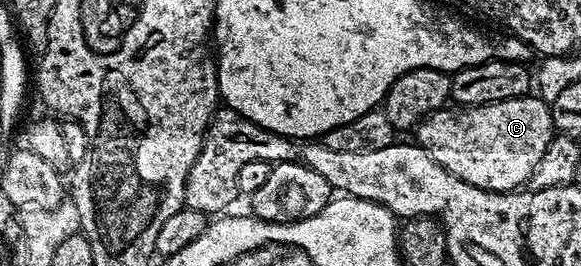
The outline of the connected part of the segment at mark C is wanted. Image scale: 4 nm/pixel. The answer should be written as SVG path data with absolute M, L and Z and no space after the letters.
M534 94L517 96L497 104L475 104L465 110L454 110L444 107L427 116L416 129L416 142L444 170L456 174L464 182L474 184L489 192L512 192L521 189L536 170L536 162L544 154L546 143L555 136L552 114L545 103L540 102Z

